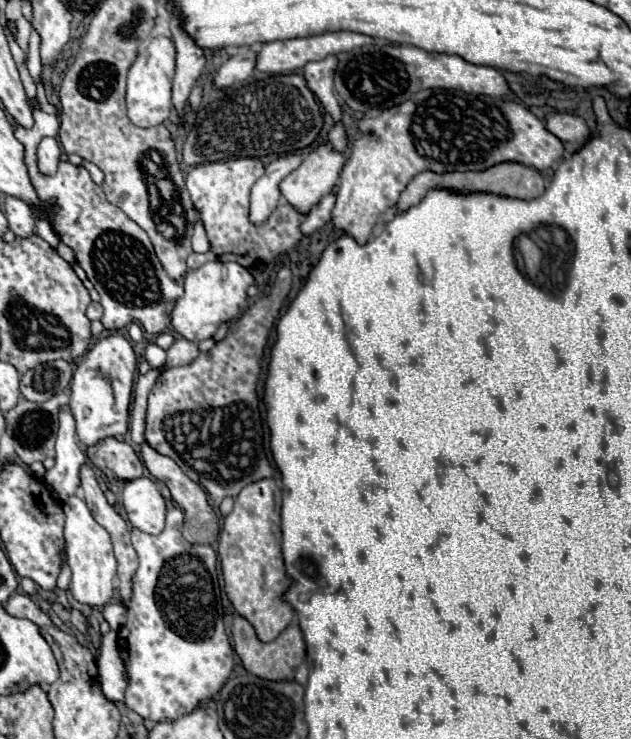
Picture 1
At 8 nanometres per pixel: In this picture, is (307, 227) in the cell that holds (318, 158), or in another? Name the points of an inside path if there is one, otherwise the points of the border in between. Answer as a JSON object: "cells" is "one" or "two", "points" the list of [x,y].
{"cells":"two","points":[[307,214],[318,202],[320,202],[320,200],[326,194],[332,193],[333,189],[337,187]]}

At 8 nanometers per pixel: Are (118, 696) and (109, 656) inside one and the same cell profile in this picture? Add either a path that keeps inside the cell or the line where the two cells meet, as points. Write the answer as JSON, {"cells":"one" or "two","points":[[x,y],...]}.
{"cells":"one","points":[[107,665]]}

